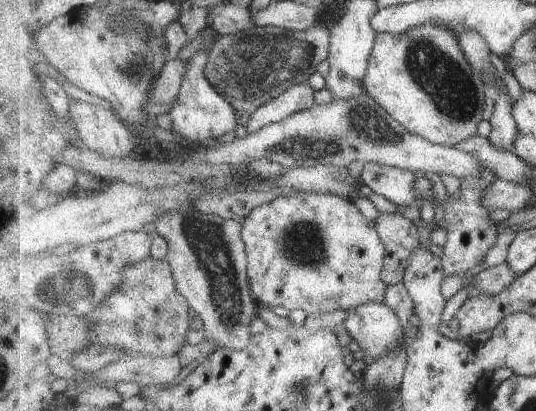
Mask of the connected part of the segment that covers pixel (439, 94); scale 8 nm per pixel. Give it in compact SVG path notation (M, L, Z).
M418 25L403 33L378 33L368 63L365 86L370 98L408 132L449 147L478 135L479 124L484 120L485 98L490 91L482 74L470 64L456 32L436 25Z

